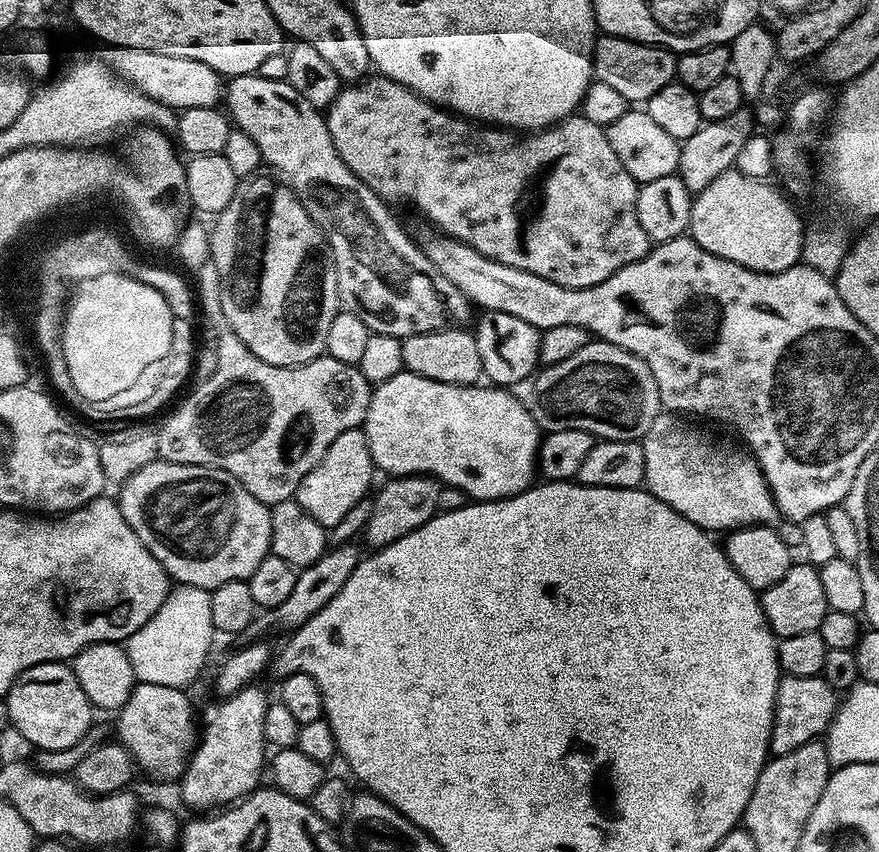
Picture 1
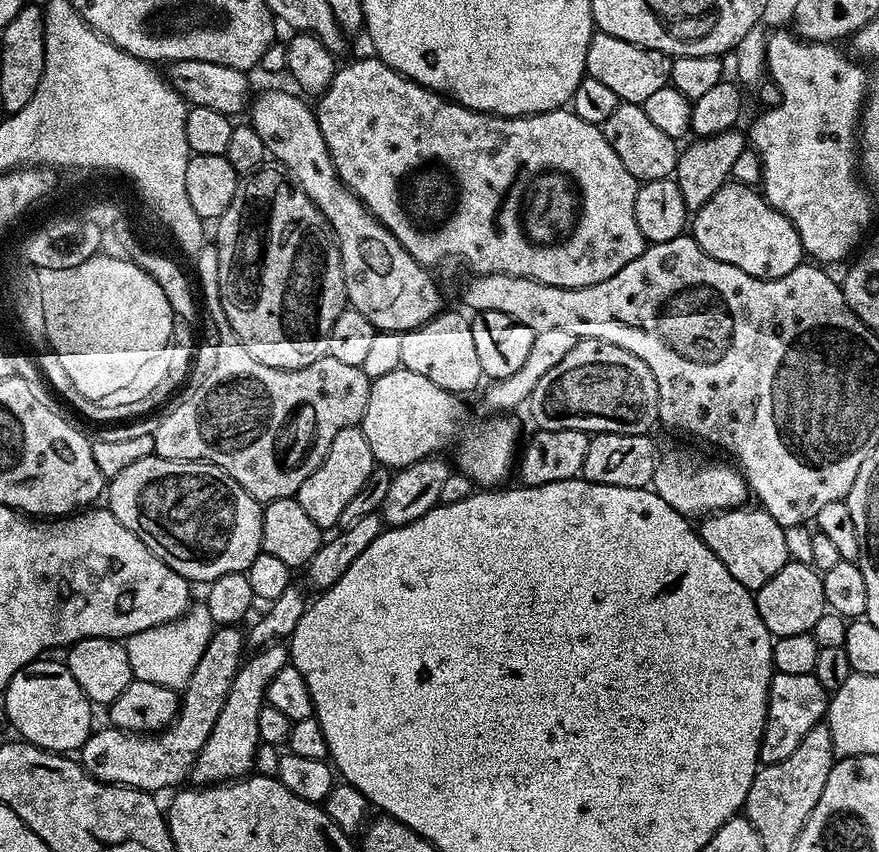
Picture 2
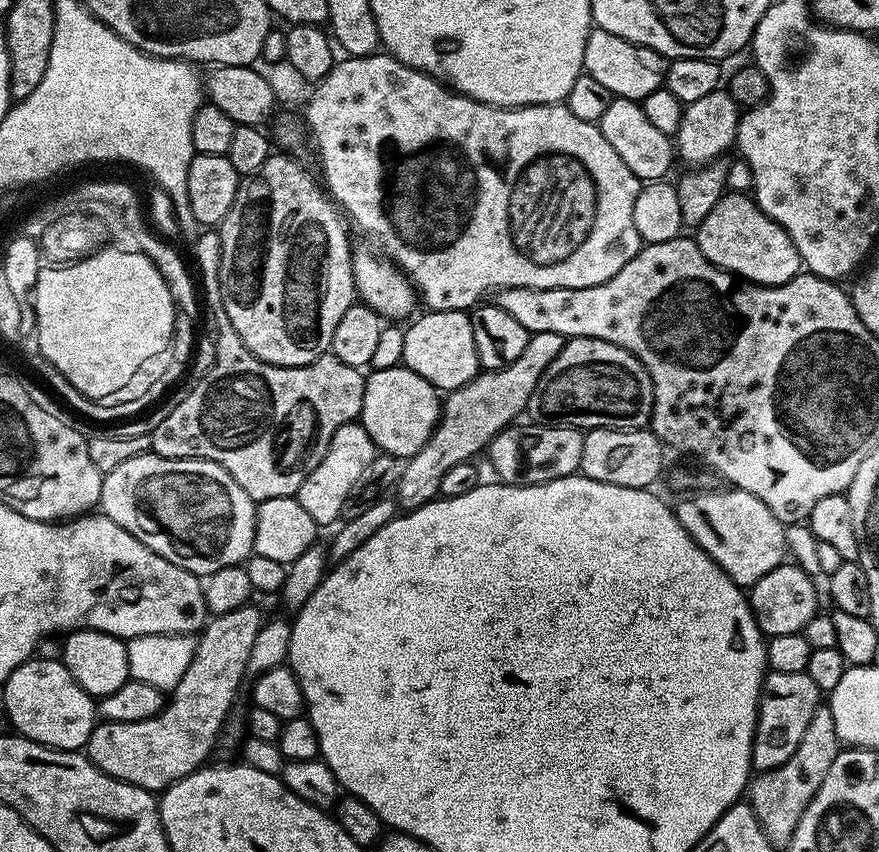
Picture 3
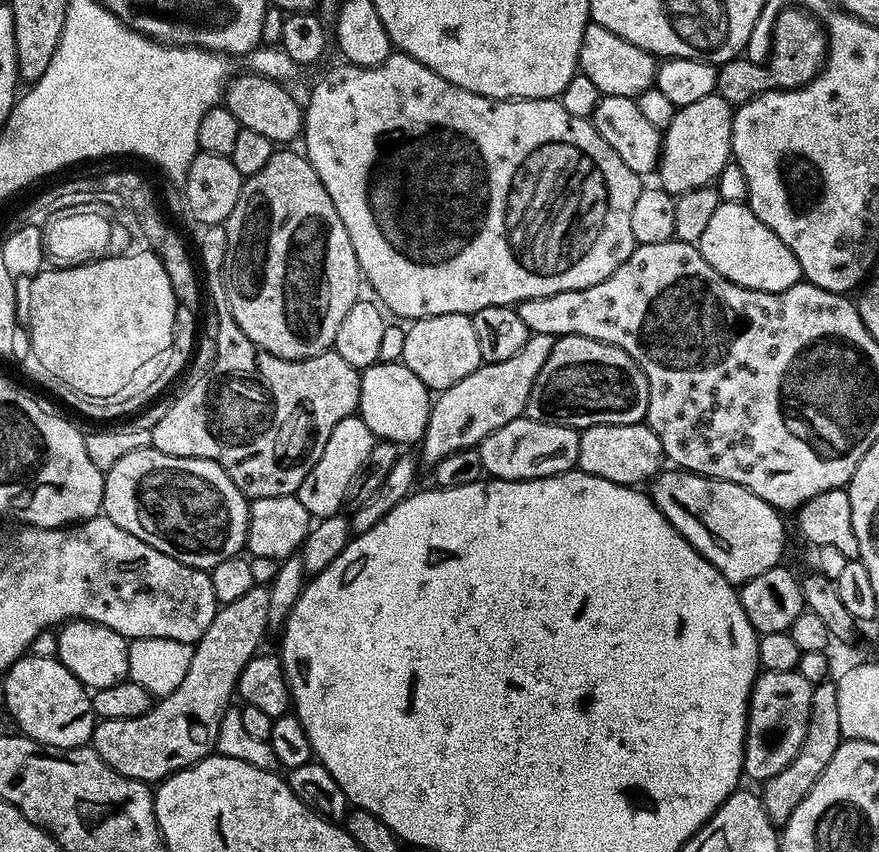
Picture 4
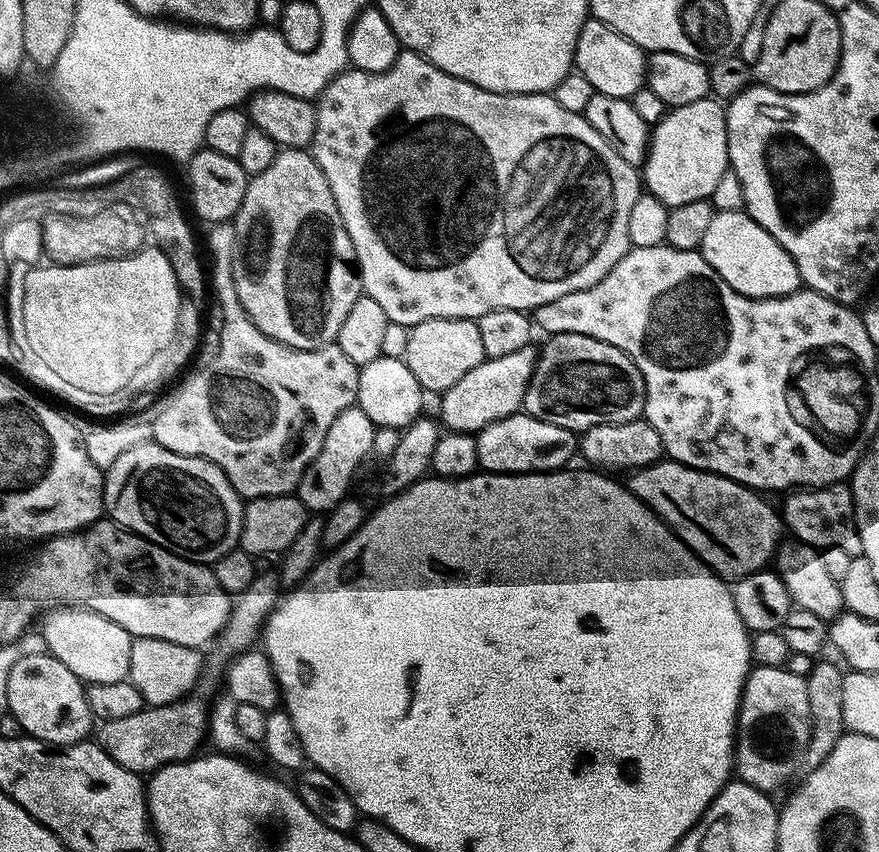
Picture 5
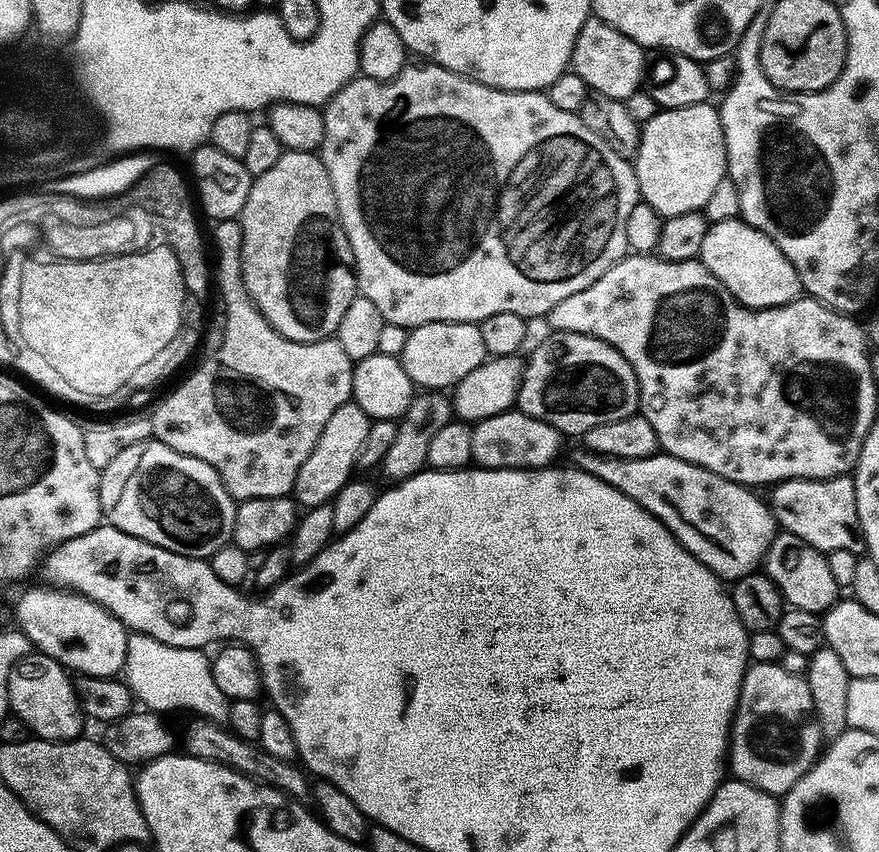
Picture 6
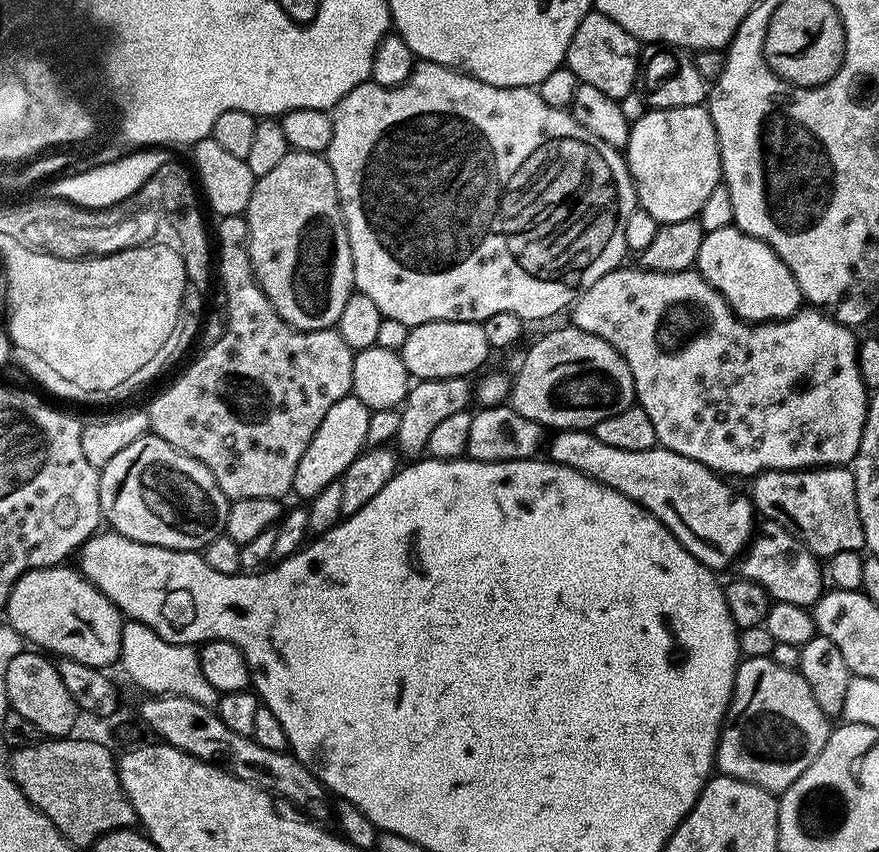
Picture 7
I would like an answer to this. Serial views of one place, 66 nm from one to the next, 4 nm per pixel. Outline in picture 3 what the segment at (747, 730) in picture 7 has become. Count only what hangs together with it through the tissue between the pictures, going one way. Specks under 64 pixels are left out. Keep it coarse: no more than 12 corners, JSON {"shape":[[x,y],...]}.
{"shape":[[769,671],[752,743],[757,773],[798,750],[822,694],[807,672]]}

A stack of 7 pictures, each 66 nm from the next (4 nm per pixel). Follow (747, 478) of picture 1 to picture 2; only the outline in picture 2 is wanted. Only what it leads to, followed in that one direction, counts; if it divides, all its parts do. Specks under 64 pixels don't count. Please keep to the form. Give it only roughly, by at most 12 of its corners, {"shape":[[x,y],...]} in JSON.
{"shape":[[663,453],[651,487],[685,514],[741,507],[750,489],[731,463]]}

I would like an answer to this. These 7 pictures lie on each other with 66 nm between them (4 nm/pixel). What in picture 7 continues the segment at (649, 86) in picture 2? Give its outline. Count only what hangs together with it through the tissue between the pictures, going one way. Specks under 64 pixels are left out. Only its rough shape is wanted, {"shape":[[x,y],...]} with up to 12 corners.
{"shape":[[590,10],[566,66],[620,101],[637,87],[642,48]]}

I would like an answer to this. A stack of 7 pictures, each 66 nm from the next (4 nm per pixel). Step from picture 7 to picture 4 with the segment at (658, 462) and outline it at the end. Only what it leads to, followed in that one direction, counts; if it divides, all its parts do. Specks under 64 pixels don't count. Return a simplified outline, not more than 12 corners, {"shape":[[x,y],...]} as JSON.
{"shape":[[651,481],[658,510],[739,586],[777,567],[784,520],[734,482]]}

